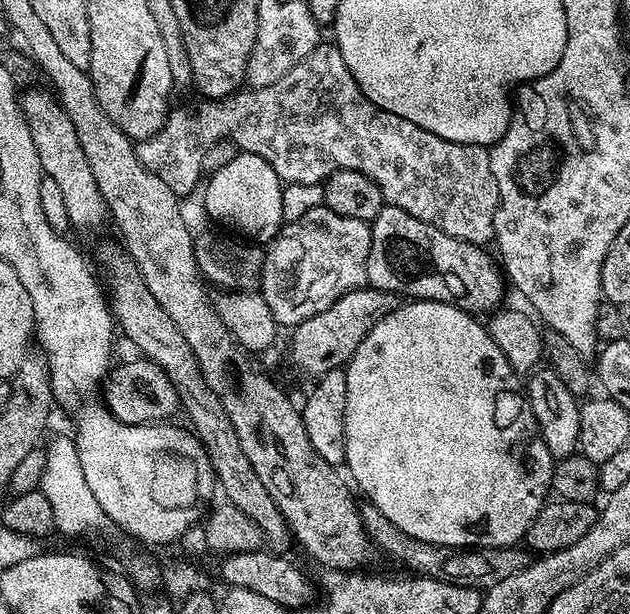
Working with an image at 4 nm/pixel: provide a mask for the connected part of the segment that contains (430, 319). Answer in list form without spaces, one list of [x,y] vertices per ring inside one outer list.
[[[409,299],[407,302],[401,303],[392,312],[387,312],[372,327],[370,334],[366,334],[366,338],[362,338],[358,350],[346,365],[346,458],[344,459],[346,469],[348,468],[349,474],[356,479],[357,486],[368,495],[367,503],[383,514],[399,532],[406,534],[412,540],[421,540],[422,543],[431,544],[437,548],[510,548],[519,545],[523,541],[530,522],[534,522],[534,518],[540,513],[540,509],[544,507],[550,496],[554,457],[550,454],[546,442],[540,436],[540,428],[536,425],[536,419],[532,413],[532,404],[528,401],[528,394],[525,385],[522,383],[521,373],[514,371],[510,362],[506,362],[506,356],[502,354],[502,350],[498,350],[498,344],[494,342],[494,338],[488,332],[487,327],[483,323],[479,324],[476,320],[479,319],[473,313],[463,312],[460,308],[446,302]]]

